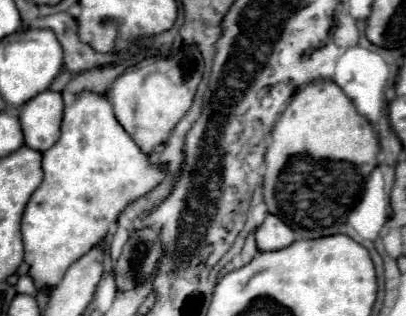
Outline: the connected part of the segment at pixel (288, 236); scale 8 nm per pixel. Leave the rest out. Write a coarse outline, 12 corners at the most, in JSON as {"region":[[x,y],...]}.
{"region":[[274,214],[256,230],[260,252],[282,250],[296,240]]}

